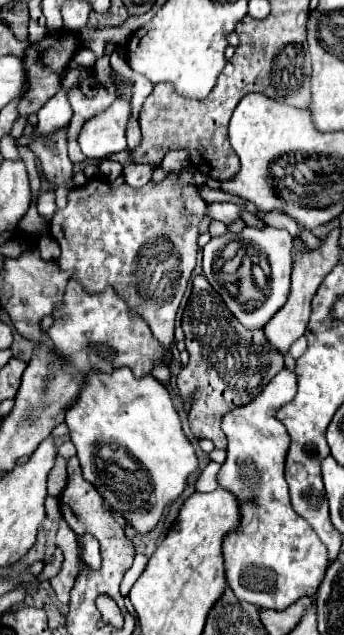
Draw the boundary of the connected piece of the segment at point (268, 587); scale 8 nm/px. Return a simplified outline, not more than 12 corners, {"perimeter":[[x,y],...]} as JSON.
{"perimeter":[[281,369],[221,419],[217,481],[241,527],[223,541],[239,601],[283,611],[323,583],[327,547],[283,477],[295,399]]}

